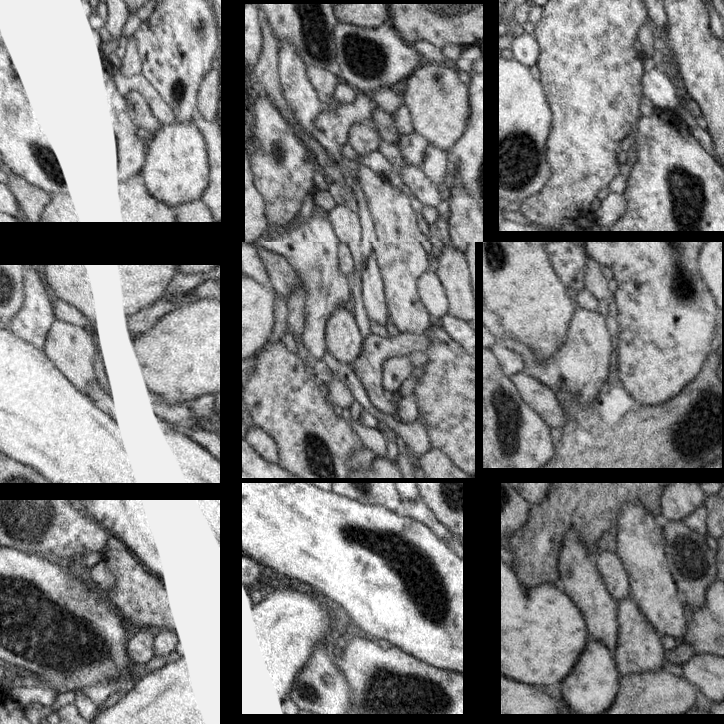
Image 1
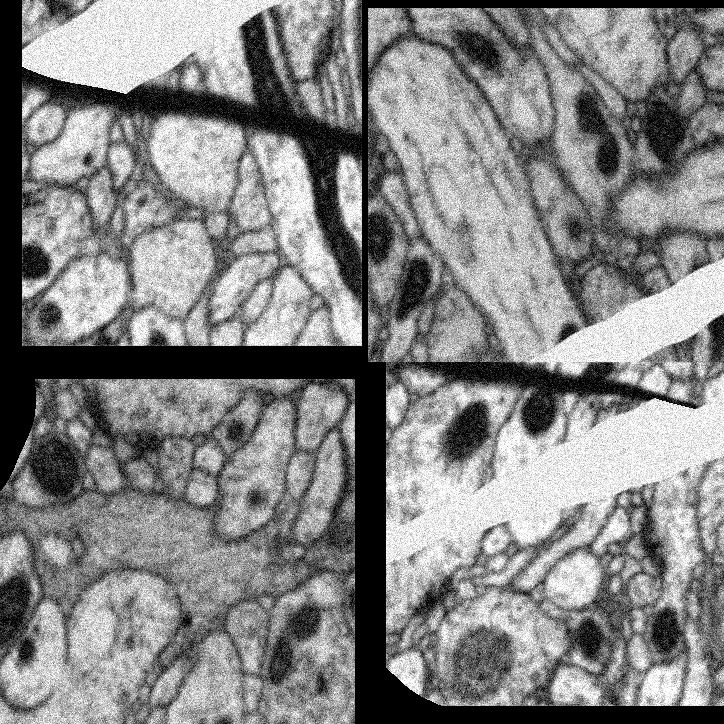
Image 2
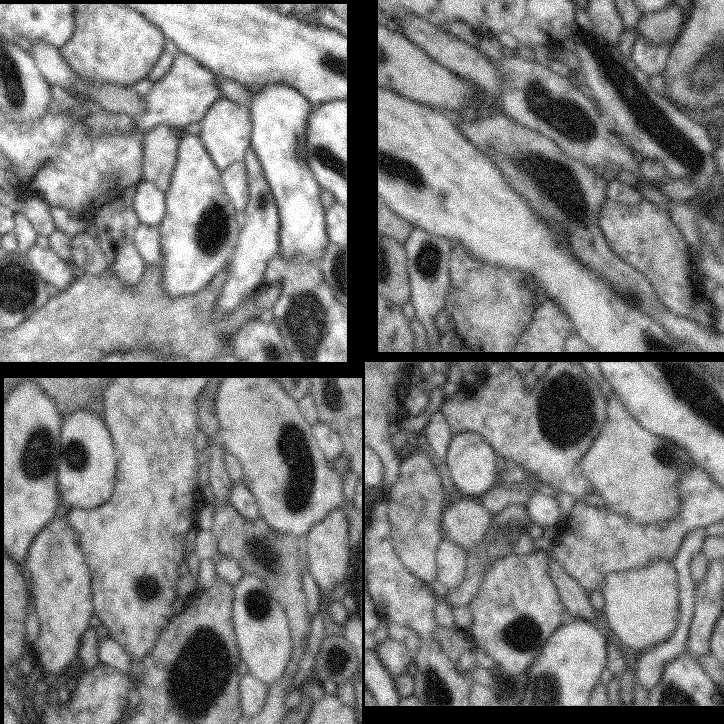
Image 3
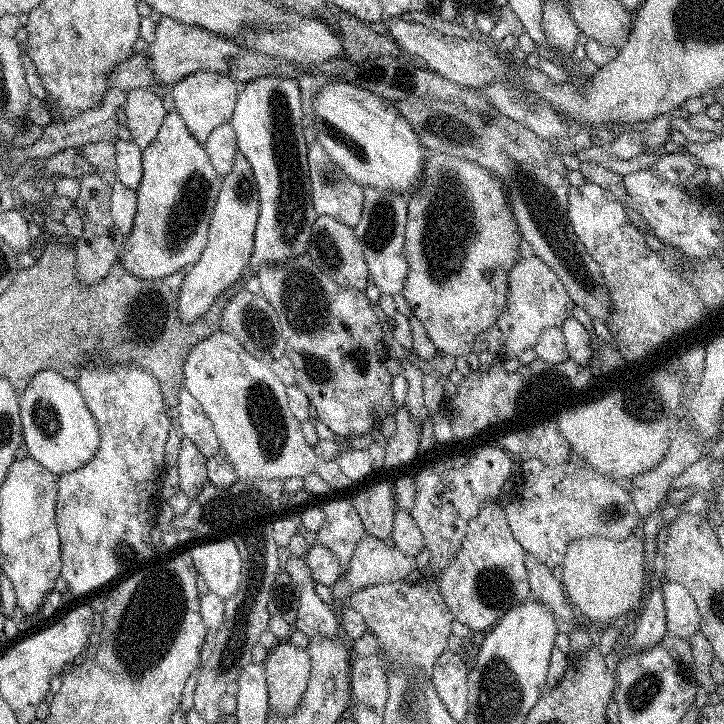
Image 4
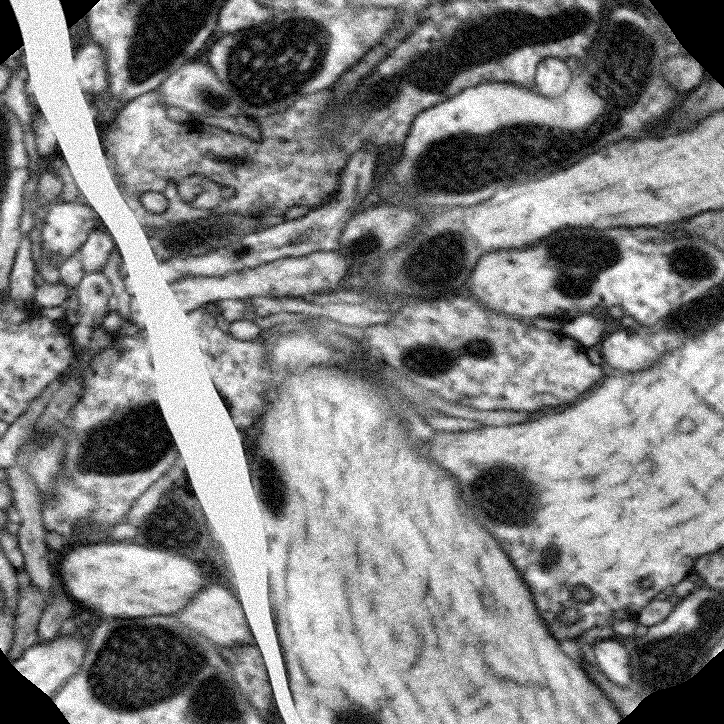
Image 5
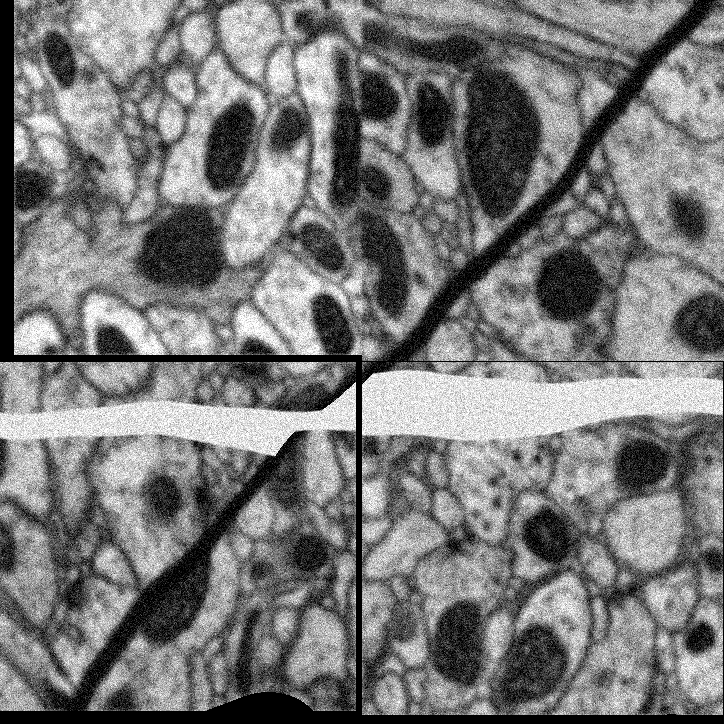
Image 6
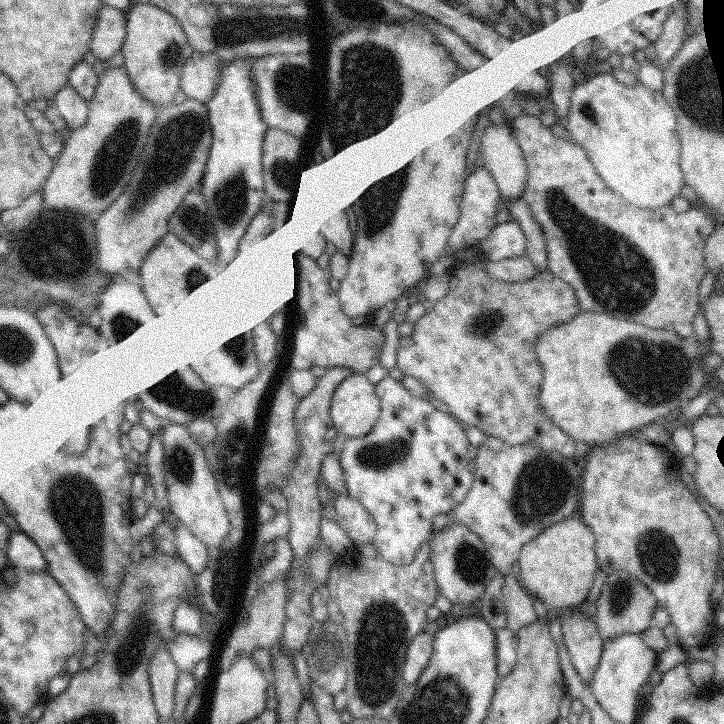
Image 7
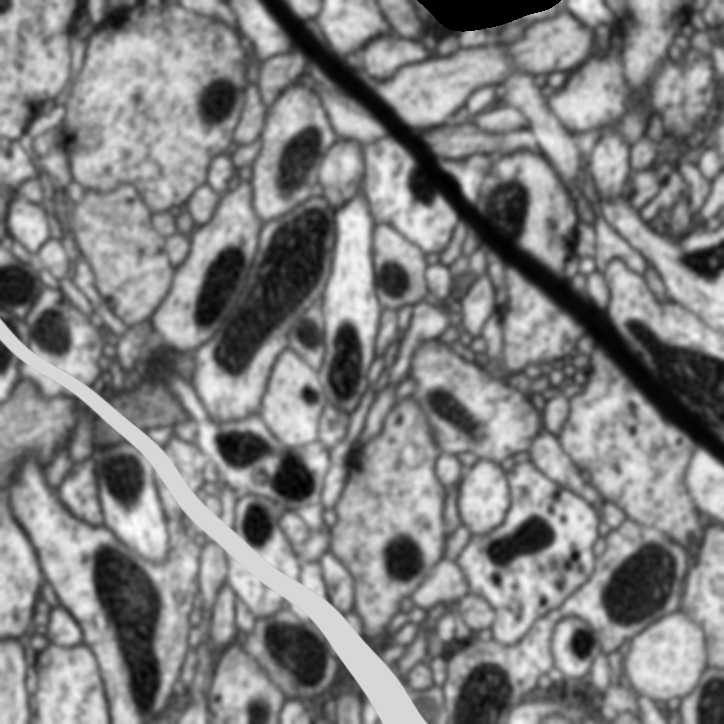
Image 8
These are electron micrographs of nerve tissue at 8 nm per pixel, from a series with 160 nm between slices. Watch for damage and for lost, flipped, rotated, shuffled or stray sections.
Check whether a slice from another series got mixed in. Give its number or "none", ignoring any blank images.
5

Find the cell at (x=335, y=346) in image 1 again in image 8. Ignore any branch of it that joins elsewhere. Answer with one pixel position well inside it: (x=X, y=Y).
(x=484, y=501)

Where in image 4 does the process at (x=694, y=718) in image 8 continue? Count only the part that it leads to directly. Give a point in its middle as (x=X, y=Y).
(x=682, y=617)

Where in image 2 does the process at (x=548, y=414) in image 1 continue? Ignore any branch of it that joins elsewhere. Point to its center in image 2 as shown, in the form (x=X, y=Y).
(x=246, y=622)

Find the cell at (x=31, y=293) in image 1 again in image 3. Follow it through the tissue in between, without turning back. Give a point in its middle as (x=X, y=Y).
(x=709, y=595)

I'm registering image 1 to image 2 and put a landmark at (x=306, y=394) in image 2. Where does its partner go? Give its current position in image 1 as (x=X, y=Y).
(x=657, y=634)

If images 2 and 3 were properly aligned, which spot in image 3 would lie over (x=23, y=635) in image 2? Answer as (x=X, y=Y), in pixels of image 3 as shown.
(x=66, y=440)

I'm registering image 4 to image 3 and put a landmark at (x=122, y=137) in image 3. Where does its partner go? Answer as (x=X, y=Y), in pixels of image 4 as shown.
(x=101, y=102)

